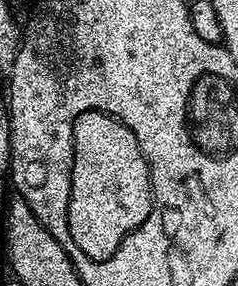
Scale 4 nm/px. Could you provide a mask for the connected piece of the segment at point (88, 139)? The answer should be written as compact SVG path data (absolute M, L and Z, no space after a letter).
M89 110L76 118L70 152L69 234L89 259L103 262L151 214L154 196L150 165L135 133L117 118L99 110Z

